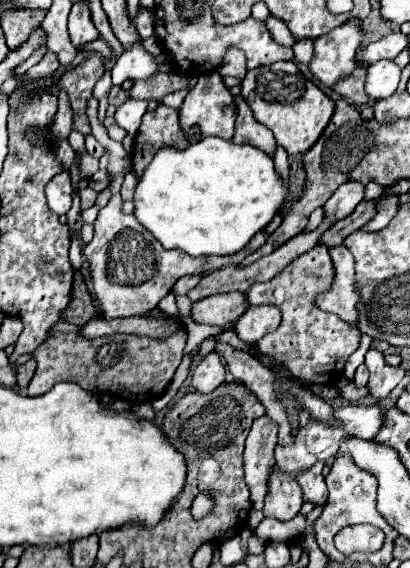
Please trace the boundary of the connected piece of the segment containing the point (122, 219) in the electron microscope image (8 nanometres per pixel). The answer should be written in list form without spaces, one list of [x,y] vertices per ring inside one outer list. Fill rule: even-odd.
[[[112,196],[110,202],[98,212],[94,222],[94,238],[84,246],[84,260],[90,266],[90,276],[94,284],[94,296],[102,310],[102,318],[122,318],[122,316],[146,316],[156,304],[172,290],[178,278],[186,274],[206,274],[224,266],[240,264],[250,252],[258,250],[266,242],[264,232],[258,232],[254,240],[234,256],[188,256],[182,250],[166,250],[148,232],[136,216],[124,216],[122,198]]]

